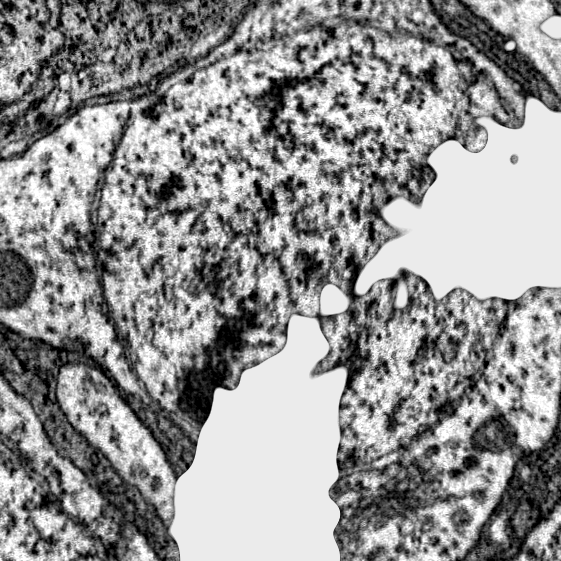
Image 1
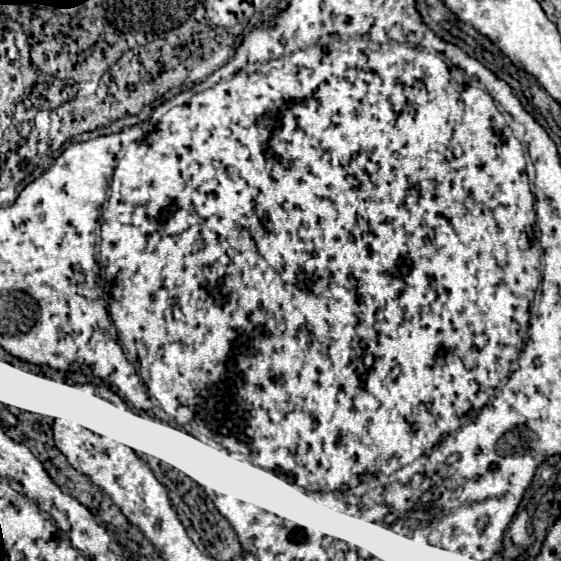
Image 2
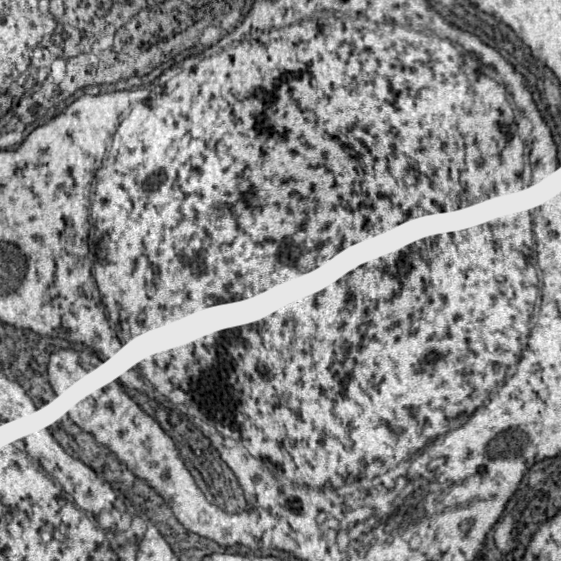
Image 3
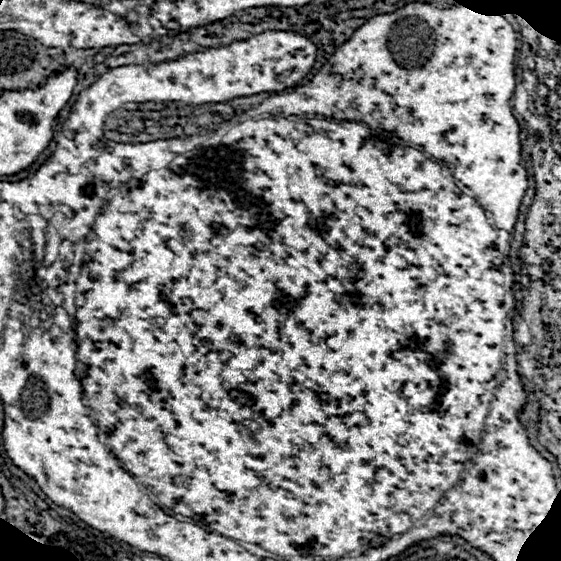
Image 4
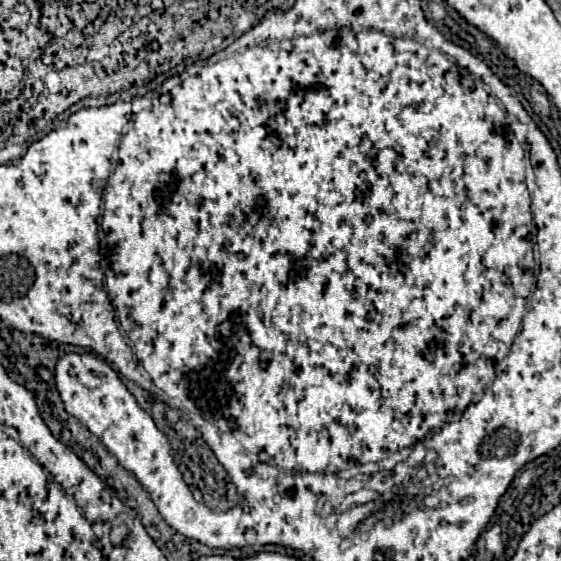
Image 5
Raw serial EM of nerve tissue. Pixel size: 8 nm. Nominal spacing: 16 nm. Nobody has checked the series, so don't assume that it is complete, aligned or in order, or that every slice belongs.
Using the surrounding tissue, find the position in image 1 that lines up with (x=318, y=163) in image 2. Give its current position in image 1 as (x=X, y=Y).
(x=323, y=140)

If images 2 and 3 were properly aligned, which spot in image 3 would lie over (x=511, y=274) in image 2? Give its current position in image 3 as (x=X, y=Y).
(x=509, y=288)

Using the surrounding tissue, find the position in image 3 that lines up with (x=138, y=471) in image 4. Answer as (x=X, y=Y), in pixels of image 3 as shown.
(x=523, y=328)

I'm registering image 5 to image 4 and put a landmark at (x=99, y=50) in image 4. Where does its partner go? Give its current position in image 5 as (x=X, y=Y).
(x=162, y=549)

